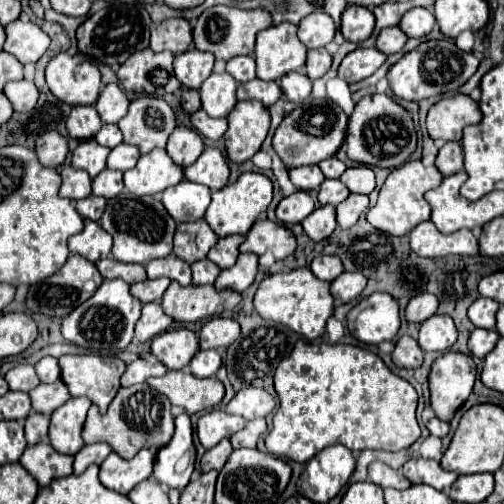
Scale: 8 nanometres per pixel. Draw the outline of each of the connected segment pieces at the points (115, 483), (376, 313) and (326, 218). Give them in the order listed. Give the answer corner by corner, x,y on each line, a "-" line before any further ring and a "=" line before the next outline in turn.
142,449
132,459
122,459
120,455
110,453
100,465
100,481
104,487
128,495
138,483
152,477
154,457
156,455
150,449
=
372,293
364,297
348,313
348,329
352,337
366,345
392,341
400,329
398,303
388,293
=
324,205
324,207
314,209
302,221
302,227
312,241
322,241
322,239
330,237
332,231
336,229
336,209
332,205

